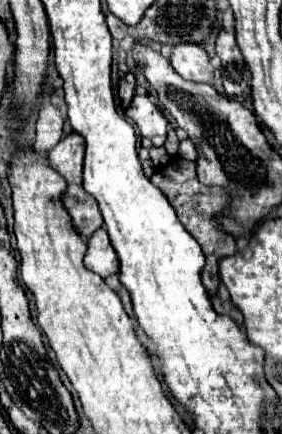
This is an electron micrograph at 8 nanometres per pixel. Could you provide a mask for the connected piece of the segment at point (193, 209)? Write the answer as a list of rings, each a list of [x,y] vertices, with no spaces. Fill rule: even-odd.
[[[172,158],[164,168],[158,170],[156,176],[152,176],[152,182],[166,194],[166,198],[170,200],[170,204],[174,206],[174,210],[178,214],[178,220],[202,246],[202,252],[206,256],[206,266],[200,272],[200,276],[202,276],[202,284],[206,286],[206,290],[214,294],[218,290],[218,282],[220,282],[218,262],[236,252],[236,240],[230,234],[224,234],[212,220],[212,214],[216,210],[224,210],[224,206],[228,204],[228,194],[224,194],[220,188],[208,188],[208,186],[200,184],[196,178],[196,162],[188,162],[182,158],[180,160]],[[156,176],[162,176],[162,178],[156,178]]]

